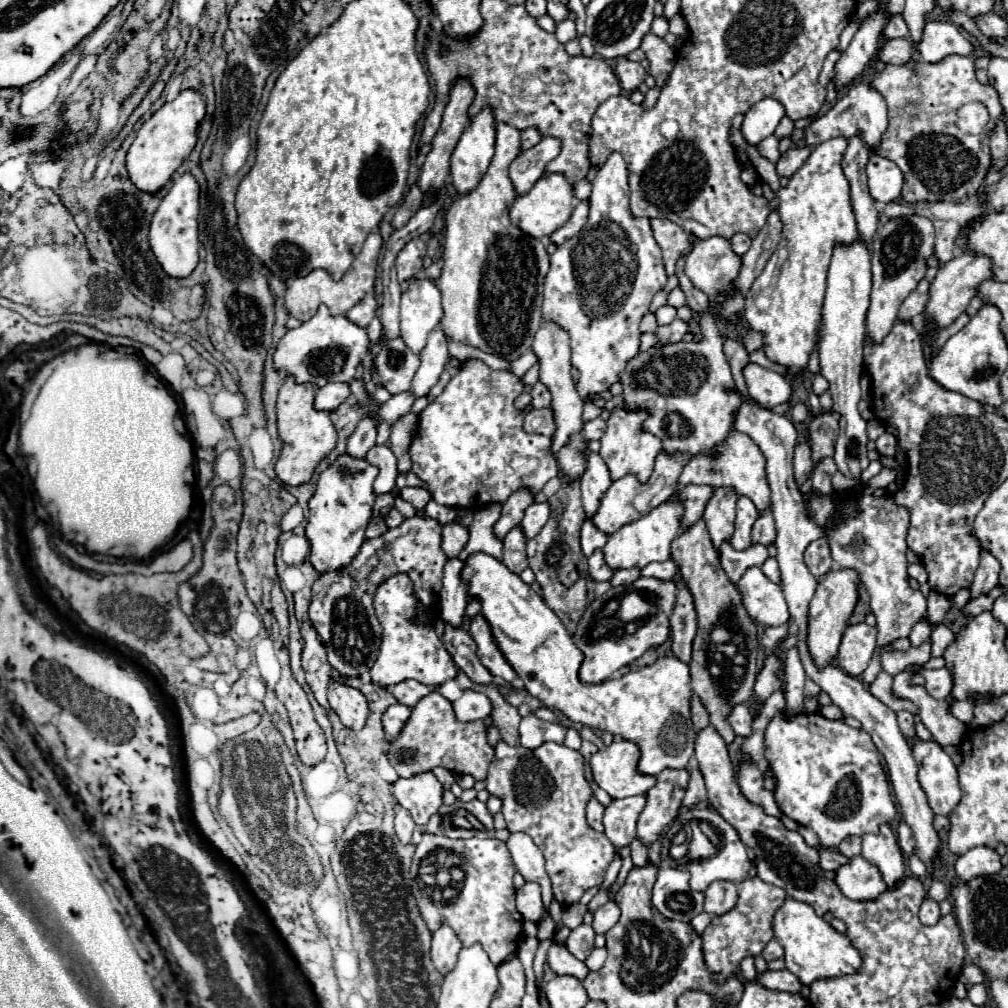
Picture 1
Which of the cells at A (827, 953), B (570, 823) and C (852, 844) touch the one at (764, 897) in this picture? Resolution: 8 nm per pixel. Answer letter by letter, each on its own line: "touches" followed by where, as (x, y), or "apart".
A: touches (776, 911)
B: apart
C: apart

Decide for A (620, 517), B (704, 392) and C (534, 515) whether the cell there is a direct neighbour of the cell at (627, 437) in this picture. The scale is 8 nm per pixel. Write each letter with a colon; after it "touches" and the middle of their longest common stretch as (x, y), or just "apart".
A: touches (637, 476)
B: touches (643, 423)
C: apart

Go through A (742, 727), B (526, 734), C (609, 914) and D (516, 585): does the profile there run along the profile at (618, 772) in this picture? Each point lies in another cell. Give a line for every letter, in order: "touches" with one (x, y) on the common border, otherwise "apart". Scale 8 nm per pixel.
A: apart
B: apart
C: apart
D: touches (639, 755)

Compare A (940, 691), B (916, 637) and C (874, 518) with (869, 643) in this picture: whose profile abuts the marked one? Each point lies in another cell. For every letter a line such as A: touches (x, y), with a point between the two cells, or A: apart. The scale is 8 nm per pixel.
A: apart
B: apart
C: touches (874, 652)

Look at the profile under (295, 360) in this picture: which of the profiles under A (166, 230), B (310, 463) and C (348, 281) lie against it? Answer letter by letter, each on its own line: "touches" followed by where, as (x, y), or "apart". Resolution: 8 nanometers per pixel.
A: apart
B: touches (300, 382)
C: touches (329, 311)

